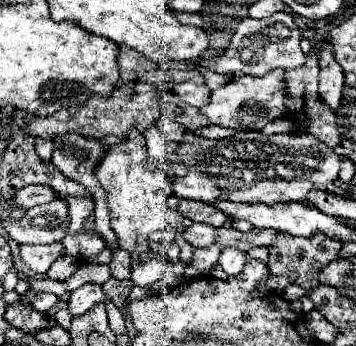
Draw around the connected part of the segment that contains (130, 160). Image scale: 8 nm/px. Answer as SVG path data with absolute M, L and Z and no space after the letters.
M135 135L131 139L131 147L125 151L123 145L109 147L107 155L95 169L95 175L101 183L101 187L107 191L107 205L111 213L111 229L117 235L119 247L129 251L132 258L146 261L151 257L160 257L158 252L153 252L149 247L149 235L157 229L165 229L171 225L181 225L183 215L179 211L173 211L167 207L167 197L173 195L171 191L171 179L163 175L163 171L147 171L141 169L141 161L137 161L137 151L145 151L145 141Z

